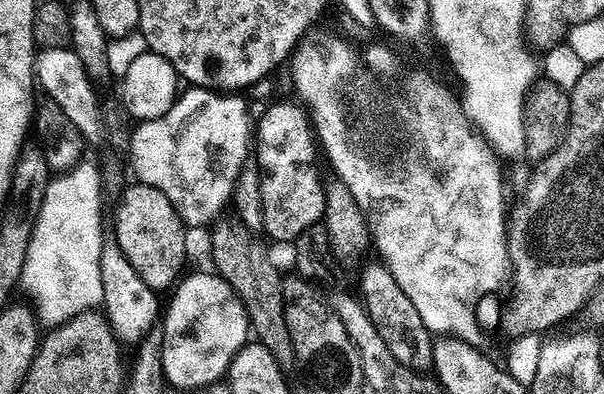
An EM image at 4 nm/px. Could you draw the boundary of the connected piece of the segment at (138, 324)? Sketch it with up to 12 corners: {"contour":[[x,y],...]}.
{"contour":[[114,239],[101,247],[102,312],[116,340],[138,346],[161,317]]}

